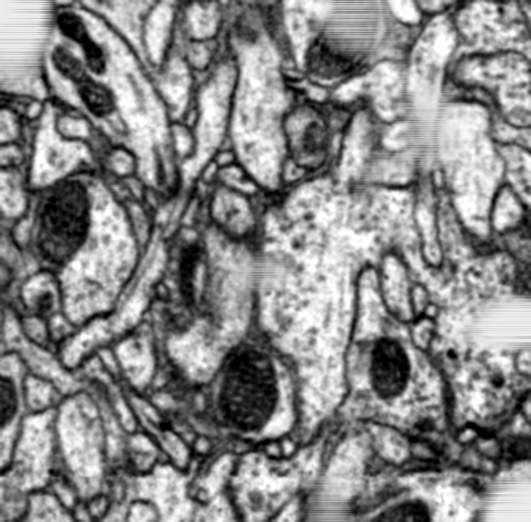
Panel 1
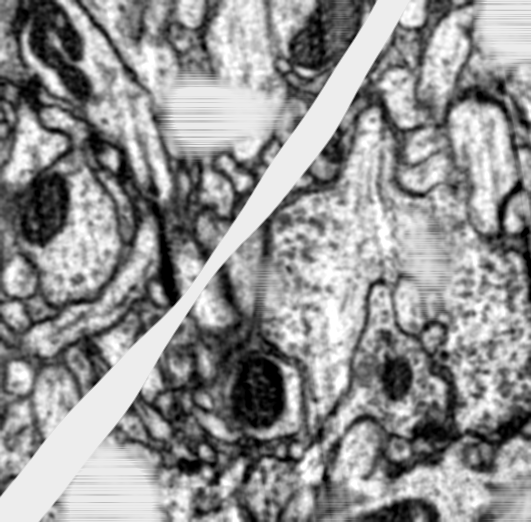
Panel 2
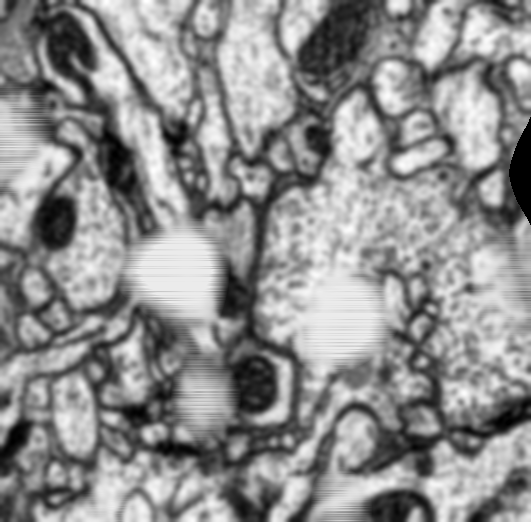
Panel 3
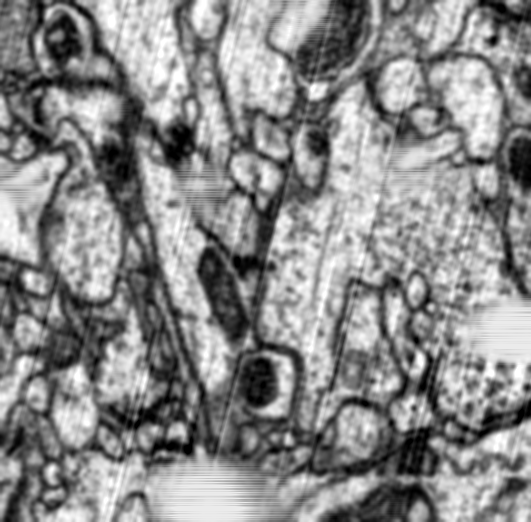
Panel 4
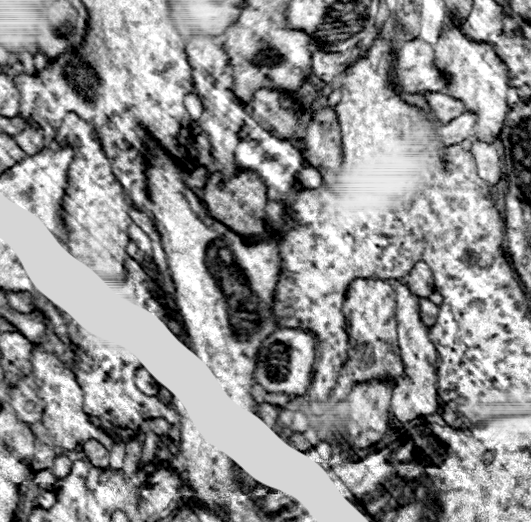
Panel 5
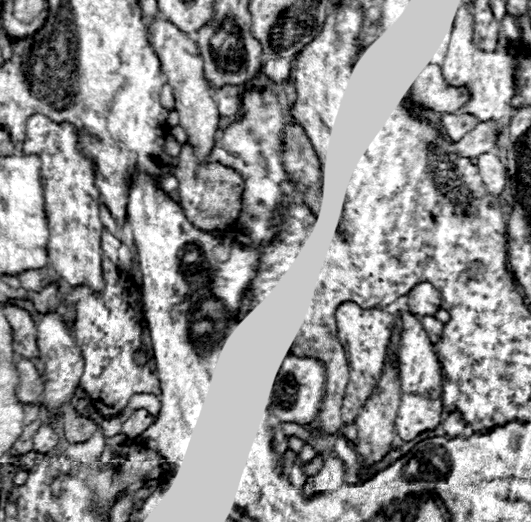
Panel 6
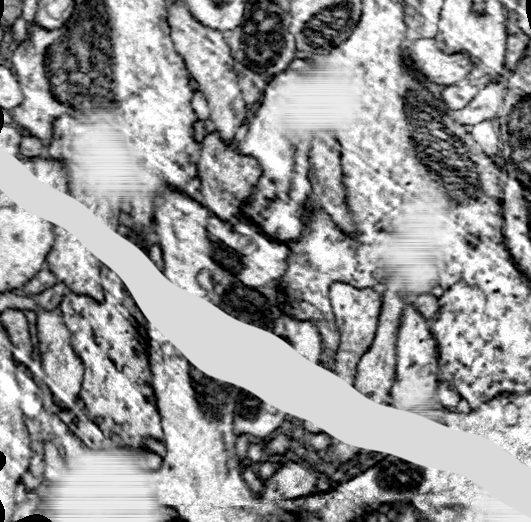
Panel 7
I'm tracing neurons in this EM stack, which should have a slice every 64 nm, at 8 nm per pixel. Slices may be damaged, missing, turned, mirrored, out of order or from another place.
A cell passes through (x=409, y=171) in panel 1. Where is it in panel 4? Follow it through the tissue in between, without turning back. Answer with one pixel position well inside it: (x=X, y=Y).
(x=423, y=153)

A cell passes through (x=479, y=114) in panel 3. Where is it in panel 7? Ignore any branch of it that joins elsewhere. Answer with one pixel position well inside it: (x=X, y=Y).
(x=460, y=29)

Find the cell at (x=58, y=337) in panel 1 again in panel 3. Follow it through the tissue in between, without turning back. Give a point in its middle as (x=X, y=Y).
(x=57, y=316)

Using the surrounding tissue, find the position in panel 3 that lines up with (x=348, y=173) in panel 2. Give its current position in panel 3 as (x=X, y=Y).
(x=332, y=162)

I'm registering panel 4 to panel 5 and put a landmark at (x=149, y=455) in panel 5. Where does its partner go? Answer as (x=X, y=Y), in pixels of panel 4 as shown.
(x=160, y=440)

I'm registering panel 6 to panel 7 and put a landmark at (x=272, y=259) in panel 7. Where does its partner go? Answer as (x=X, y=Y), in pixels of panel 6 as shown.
(x=244, y=266)

